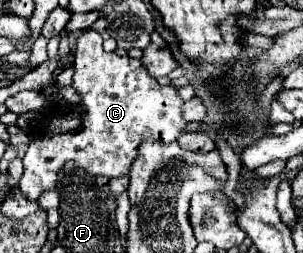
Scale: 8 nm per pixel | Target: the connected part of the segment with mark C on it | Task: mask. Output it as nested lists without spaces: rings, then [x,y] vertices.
[[[86,31],[76,45],[72,87],[80,95],[80,127],[70,133],[40,133],[24,155],[24,175],[18,189],[30,201],[38,201],[48,189],[56,189],[58,171],[66,161],[76,161],[88,175],[124,177],[138,157],[138,145],[152,137],[160,143],[172,143],[186,131],[188,121],[182,117],[184,101],[174,85],[160,85],[146,73],[140,59],[118,57],[102,49],[102,35]]]

